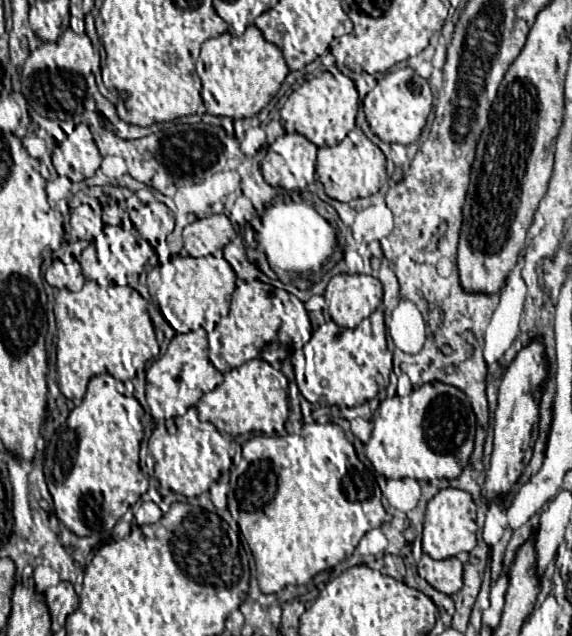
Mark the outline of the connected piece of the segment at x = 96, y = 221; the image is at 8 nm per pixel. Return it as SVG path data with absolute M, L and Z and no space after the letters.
M82 204L73 210L70 215L70 225L79 240L89 242L101 233L105 226L101 216L94 213L87 204Z

